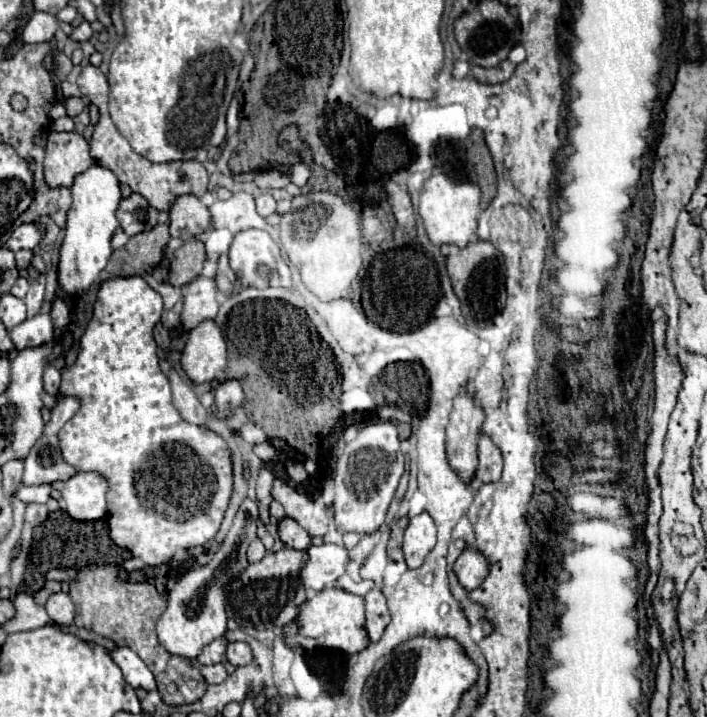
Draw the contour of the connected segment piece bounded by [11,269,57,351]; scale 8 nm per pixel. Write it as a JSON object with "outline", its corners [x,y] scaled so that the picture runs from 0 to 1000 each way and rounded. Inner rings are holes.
{"outline":[[[72,375],[66,381],[66,406],[64,406],[58,434],[50,442],[35,445],[30,453],[16,459],[16,473],[27,490],[38,484],[66,481],[78,470],[75,448],[72,448],[72,425],[78,411],[81,411],[81,378]]]}

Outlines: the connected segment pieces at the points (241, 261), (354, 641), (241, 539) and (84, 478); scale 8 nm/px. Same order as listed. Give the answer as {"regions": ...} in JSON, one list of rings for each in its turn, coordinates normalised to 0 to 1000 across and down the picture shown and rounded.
{"regions":[[[[352,319],[352,322],[341,322],[332,328],[330,339],[327,339],[327,375],[332,378],[332,384],[338,386],[338,392],[344,397],[352,397],[352,400],[380,400],[386,397],[386,381],[395,378],[397,372],[397,353],[395,353],[395,344],[389,342],[389,336],[375,325],[364,325],[366,319]]],[[[474,819],[457,821],[443,835],[437,835],[423,855],[423,869],[426,869],[426,874],[420,880],[406,883],[406,900],[423,897],[431,905],[468,902],[468,905],[482,905],[491,914],[499,914],[499,911],[519,905],[519,900],[525,897],[522,883],[513,874],[516,872],[516,838],[513,838],[513,833],[488,827],[488,824],[474,821]]],[[[347,696],[330,724],[330,732],[313,757],[313,766],[304,771],[301,782],[296,782],[290,791],[281,791],[276,796],[267,796],[259,802],[248,819],[236,830],[236,849],[228,858],[222,869],[222,886],[228,900],[245,911],[264,919],[276,919],[284,905],[298,897],[304,888],[313,888],[321,883],[321,852],[318,852],[318,833],[321,833],[321,816],[338,808],[341,796],[352,791],[349,782],[349,763],[355,752],[364,746],[364,724],[366,724],[366,704],[358,696]]],[[[109,660],[86,685],[92,713],[109,727],[137,727],[151,718],[154,676],[140,660]]]]}

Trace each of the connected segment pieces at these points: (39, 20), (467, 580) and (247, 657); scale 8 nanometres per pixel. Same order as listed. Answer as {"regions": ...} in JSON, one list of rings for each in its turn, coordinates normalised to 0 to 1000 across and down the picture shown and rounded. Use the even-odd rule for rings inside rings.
{"regions":[[[[50,18],[38,38],[33,40],[33,49],[35,49],[35,60],[64,60],[64,57],[72,57],[78,43],[83,38],[83,29],[81,24],[75,21],[66,21],[66,18]]],[[[675,766],[655,768],[649,774],[649,780],[644,782],[646,808],[663,824],[675,821],[686,810],[686,805],[692,802],[692,794],[694,794],[692,780],[683,771],[678,771]]],[[[327,897],[321,902],[321,922],[330,927],[352,927],[358,922],[355,902],[349,897]]]]}

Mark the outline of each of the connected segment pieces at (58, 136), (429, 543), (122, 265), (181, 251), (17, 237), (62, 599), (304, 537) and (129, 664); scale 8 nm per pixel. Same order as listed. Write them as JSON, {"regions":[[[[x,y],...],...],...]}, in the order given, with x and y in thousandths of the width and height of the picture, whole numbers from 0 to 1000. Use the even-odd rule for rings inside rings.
{"regions":[[[[69,185],[66,216],[61,225],[64,250],[69,261],[100,258],[106,244],[129,233],[134,222],[126,213],[126,199],[117,188],[100,185]]],[[[607,715],[581,721],[570,752],[570,771],[576,791],[579,794],[595,791],[612,763],[615,763],[615,729],[607,721]]],[[[239,311],[219,314],[219,319],[185,331],[180,336],[180,344],[160,350],[140,392],[154,386],[185,386],[185,375],[188,381],[216,378],[231,364],[239,336]]],[[[279,333],[262,336],[245,353],[239,395],[245,400],[259,400],[259,397],[270,395],[284,381],[287,367],[290,367],[290,342]]],[[[33,311],[21,317],[18,328],[10,336],[10,344],[16,350],[27,350],[27,347],[50,347],[55,339],[58,339],[55,317],[50,311]]],[[[92,827],[72,830],[64,841],[64,849],[66,849],[72,866],[78,866],[86,874],[106,869],[106,847],[103,847],[103,838],[98,835],[98,830],[92,830]]],[[[414,724],[395,727],[395,749],[412,766],[437,766],[443,760],[440,746]]],[[[163,902],[157,905],[157,916],[160,922],[168,927],[168,933],[174,936],[177,950],[185,958],[202,958],[208,964],[219,961],[219,947],[216,939],[208,933],[208,927],[197,919],[194,911],[188,911],[182,902]]]]}

